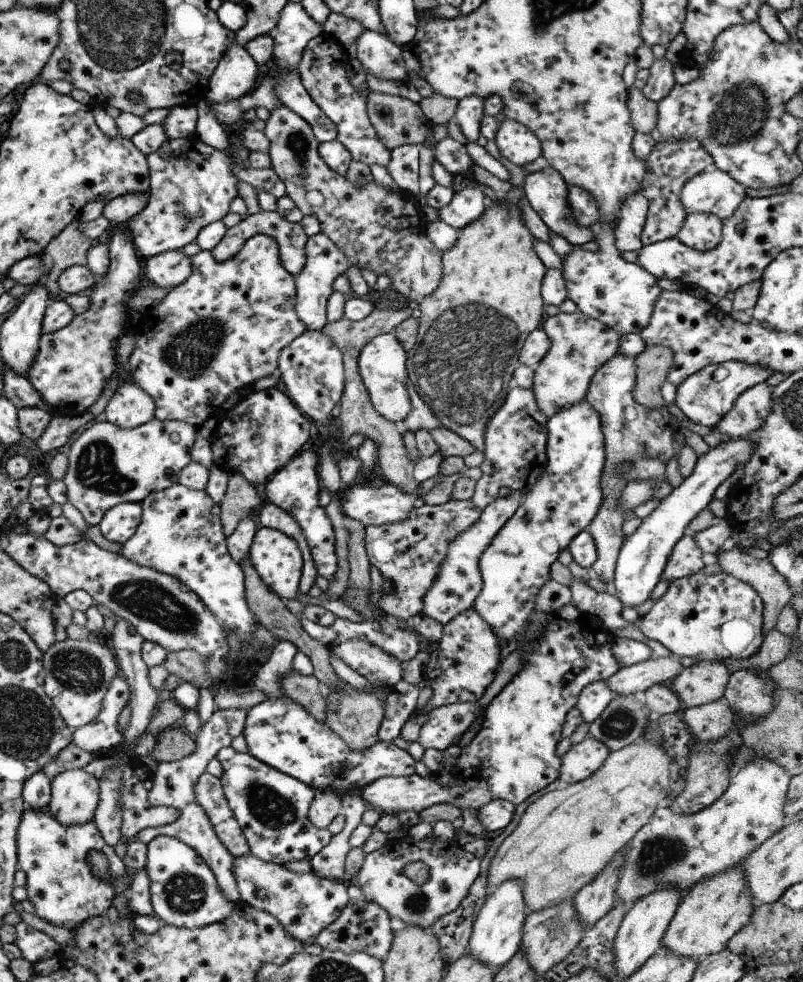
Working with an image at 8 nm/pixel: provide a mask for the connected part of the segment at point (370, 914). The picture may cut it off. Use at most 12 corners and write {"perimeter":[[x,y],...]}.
{"perimeter":[[351,898],[313,942],[331,951],[388,952],[389,914]]}

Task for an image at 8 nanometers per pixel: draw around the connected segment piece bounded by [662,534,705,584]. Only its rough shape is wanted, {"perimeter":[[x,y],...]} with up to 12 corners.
{"perimeter":[[694,535],[675,545],[662,573],[669,581],[702,571]]}

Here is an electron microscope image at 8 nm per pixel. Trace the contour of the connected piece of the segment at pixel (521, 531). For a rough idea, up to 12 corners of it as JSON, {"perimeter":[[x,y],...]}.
{"perimeter":[[584,400],[547,420],[544,472],[479,558],[473,607],[522,642],[550,565],[599,513]]}

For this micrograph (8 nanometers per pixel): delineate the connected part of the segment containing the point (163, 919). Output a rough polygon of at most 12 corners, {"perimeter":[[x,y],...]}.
{"perimeter":[[166,835],[145,871],[160,924],[199,929],[237,906],[207,862]]}

